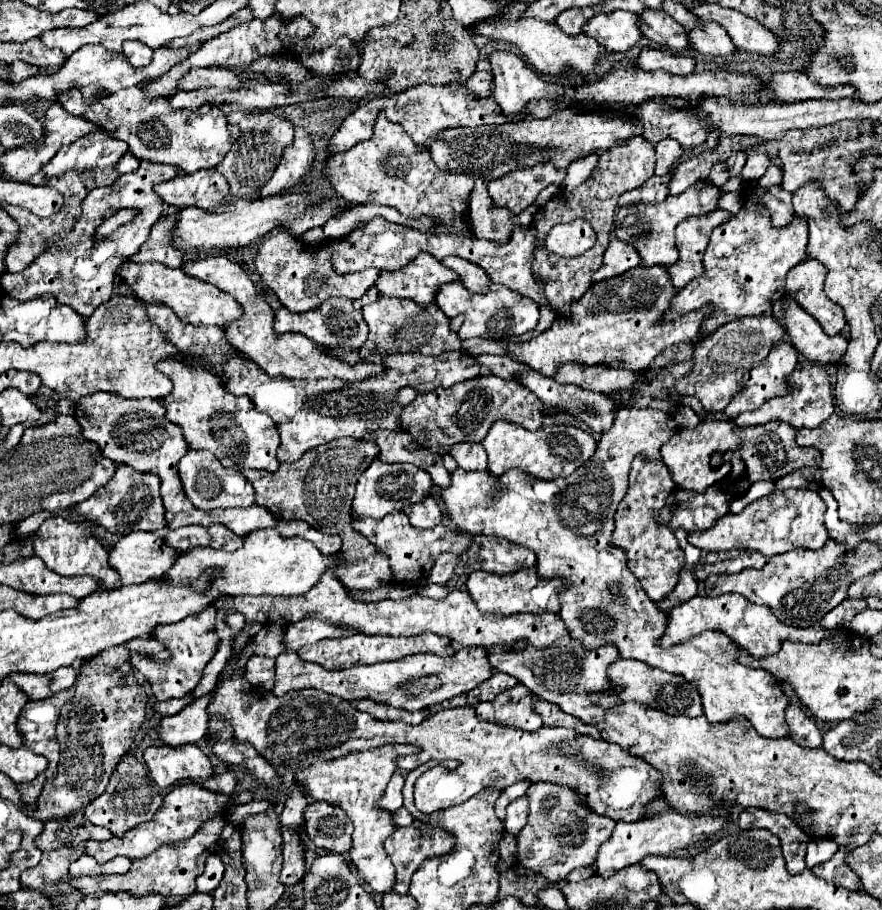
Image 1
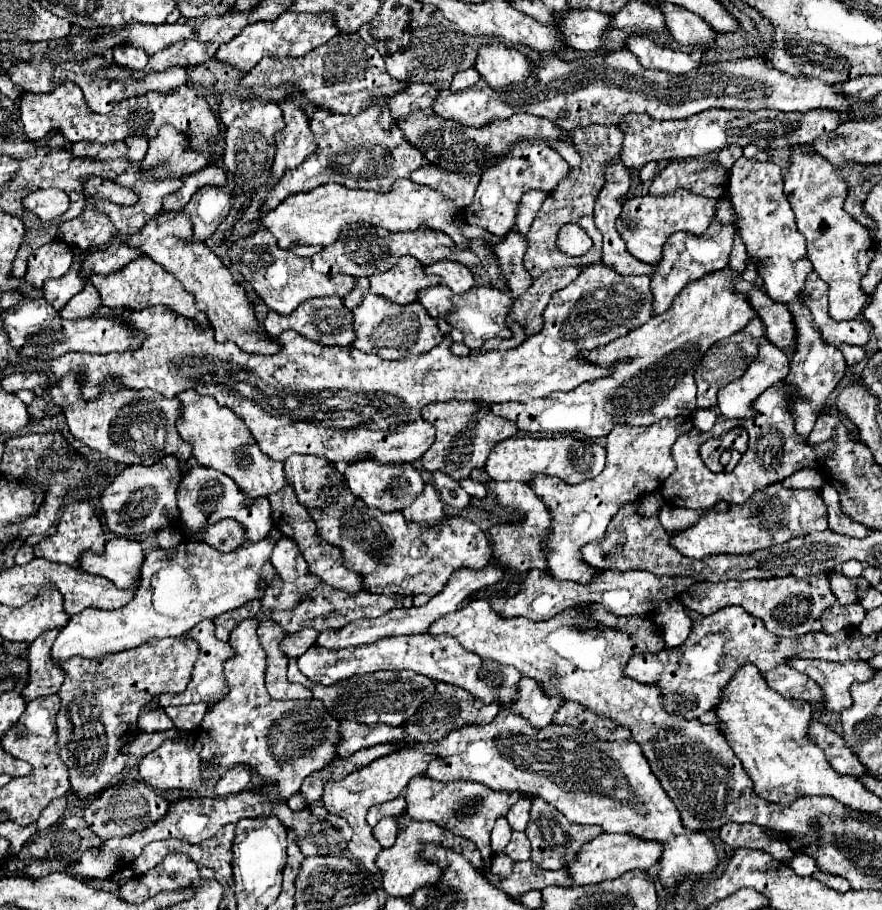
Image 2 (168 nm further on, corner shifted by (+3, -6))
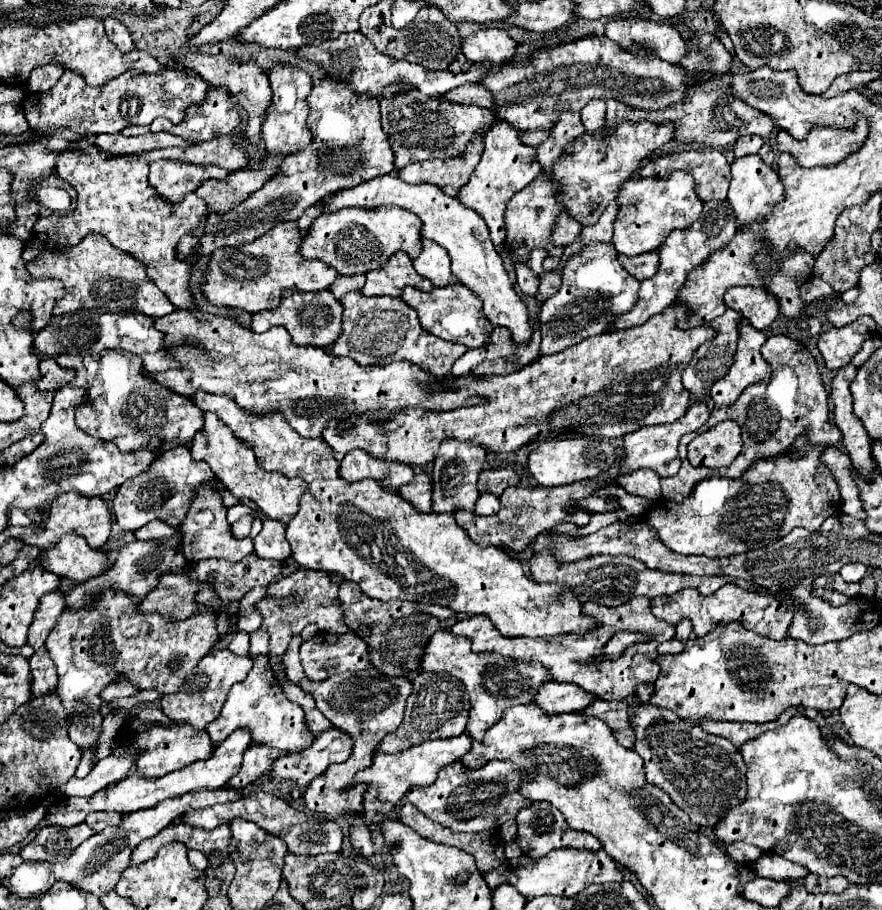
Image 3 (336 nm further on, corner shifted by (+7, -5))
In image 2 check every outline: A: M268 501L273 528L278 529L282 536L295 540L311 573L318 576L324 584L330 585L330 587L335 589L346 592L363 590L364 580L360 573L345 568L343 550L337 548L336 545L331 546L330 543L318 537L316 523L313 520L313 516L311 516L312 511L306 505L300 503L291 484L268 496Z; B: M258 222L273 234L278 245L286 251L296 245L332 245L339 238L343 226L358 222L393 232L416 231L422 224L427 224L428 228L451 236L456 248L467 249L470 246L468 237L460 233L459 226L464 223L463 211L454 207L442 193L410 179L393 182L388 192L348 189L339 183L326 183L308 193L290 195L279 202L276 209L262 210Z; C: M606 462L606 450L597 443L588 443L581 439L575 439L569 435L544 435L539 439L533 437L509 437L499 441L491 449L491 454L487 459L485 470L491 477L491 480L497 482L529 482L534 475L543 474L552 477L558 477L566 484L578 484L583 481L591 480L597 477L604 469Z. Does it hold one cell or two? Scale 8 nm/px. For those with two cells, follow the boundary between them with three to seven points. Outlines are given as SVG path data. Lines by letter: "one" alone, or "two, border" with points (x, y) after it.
A: one
B: one
C: one

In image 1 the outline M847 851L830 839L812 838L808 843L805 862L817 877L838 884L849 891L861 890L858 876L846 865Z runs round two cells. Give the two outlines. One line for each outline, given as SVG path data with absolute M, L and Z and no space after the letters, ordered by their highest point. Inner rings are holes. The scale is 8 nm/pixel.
M812 838L808 843L805 853L807 869L812 869L820 863L829 861L829 859L833 857L834 853L839 849L841 849L839 844L830 839Z
M839 849L834 853L833 857L825 863L820 863L814 866L811 870L821 879L838 884L849 891L861 890L861 882L858 876L846 865L847 851L846 849Z

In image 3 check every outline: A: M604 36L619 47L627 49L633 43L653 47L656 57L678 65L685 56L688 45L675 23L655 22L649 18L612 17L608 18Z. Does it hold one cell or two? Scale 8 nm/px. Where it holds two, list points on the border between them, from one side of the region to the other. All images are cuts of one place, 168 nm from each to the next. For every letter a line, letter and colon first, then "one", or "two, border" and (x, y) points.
A: one

